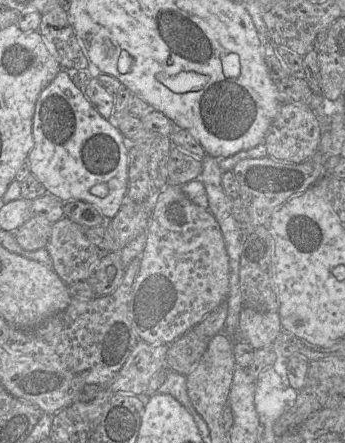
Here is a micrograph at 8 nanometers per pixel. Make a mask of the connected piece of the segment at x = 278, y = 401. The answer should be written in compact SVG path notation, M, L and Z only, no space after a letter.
M265 367L256 381L254 404L260 425L273 424L297 398L298 391L288 385L274 370Z

